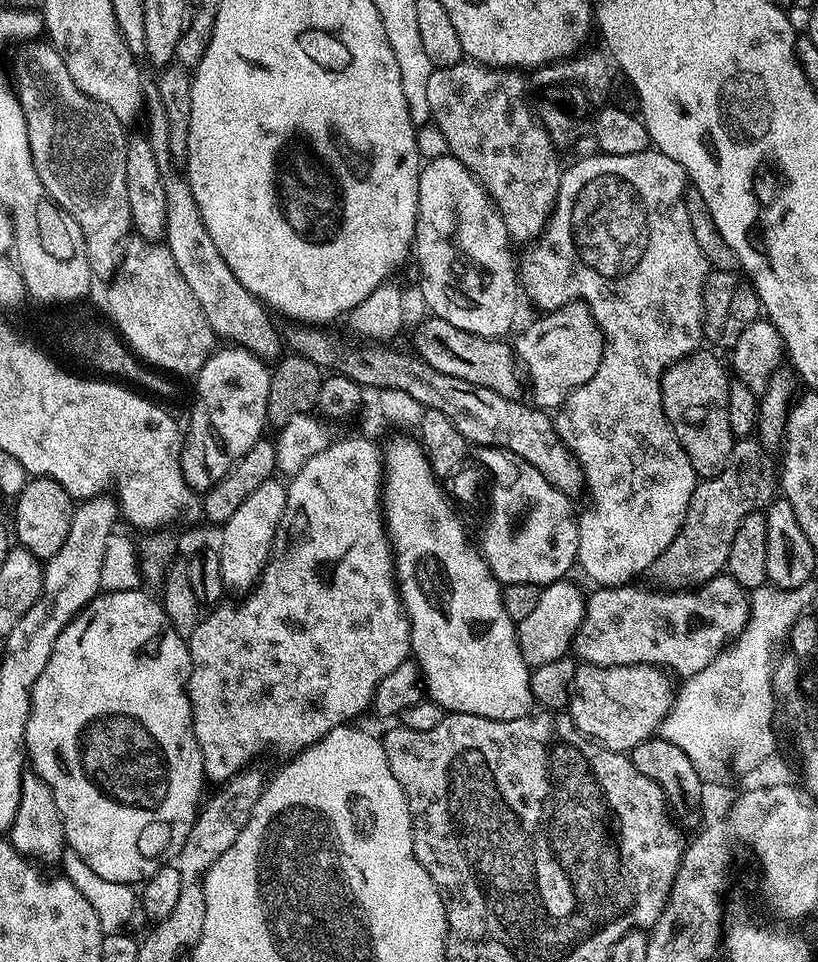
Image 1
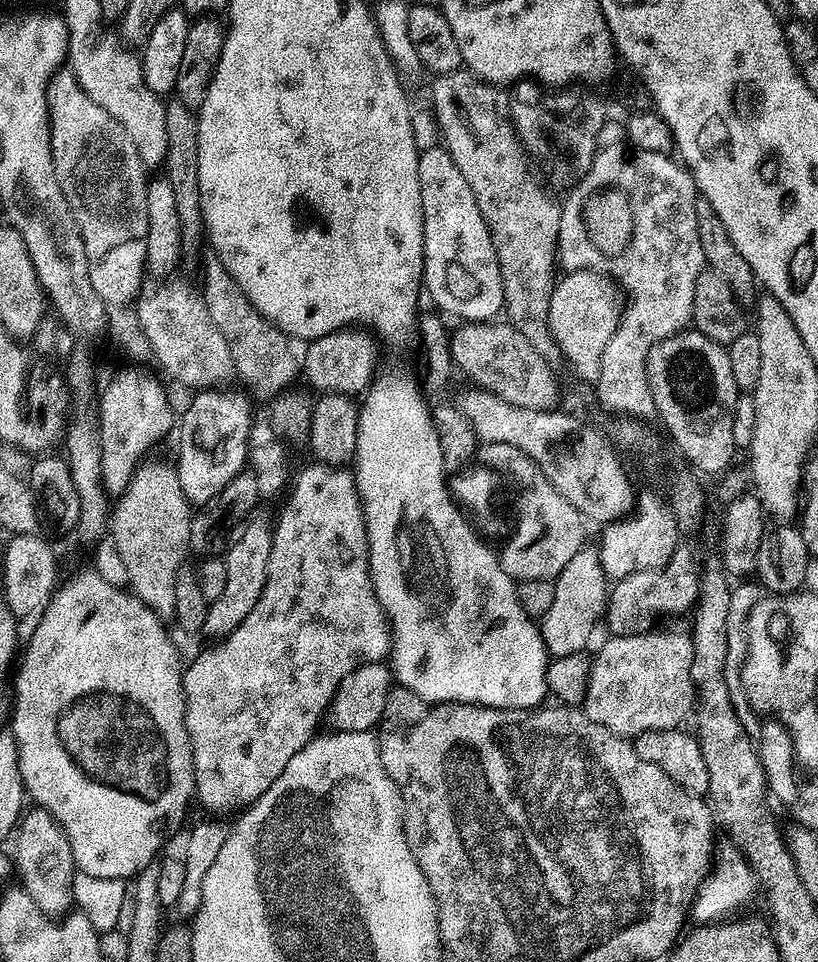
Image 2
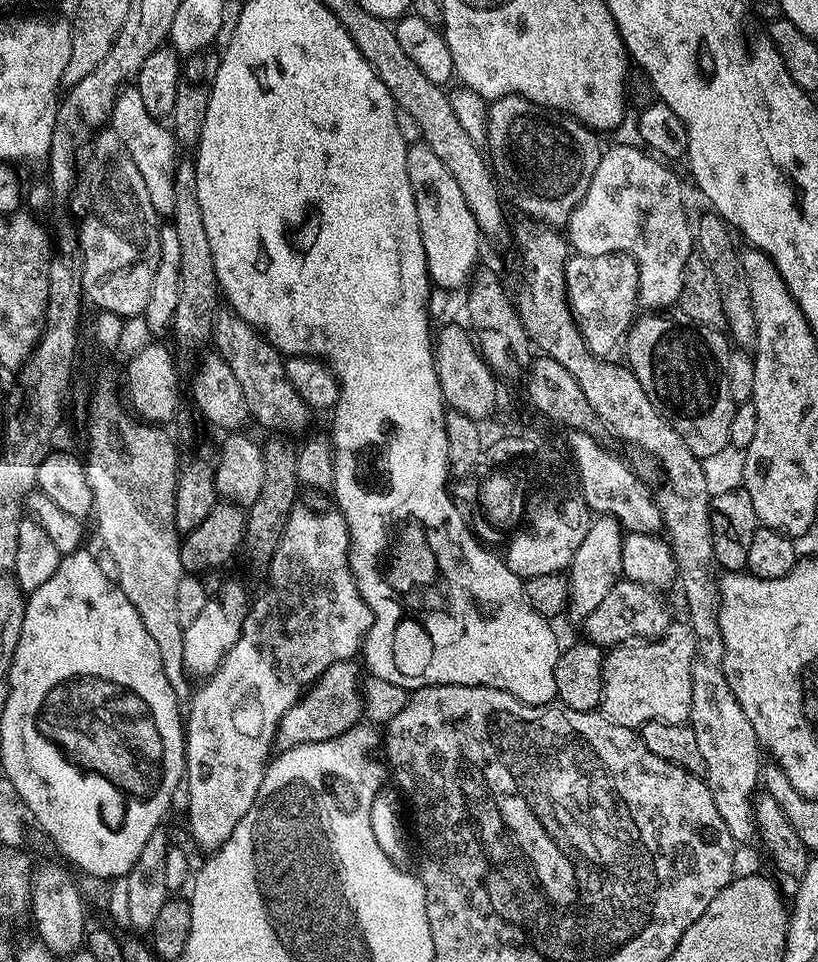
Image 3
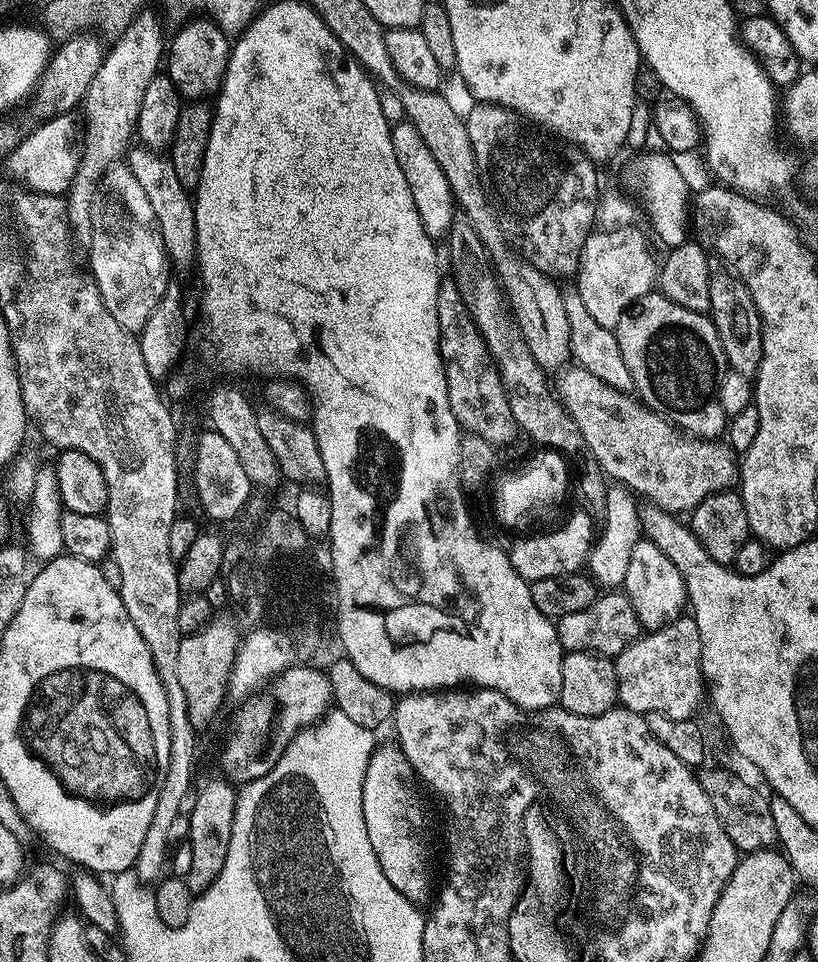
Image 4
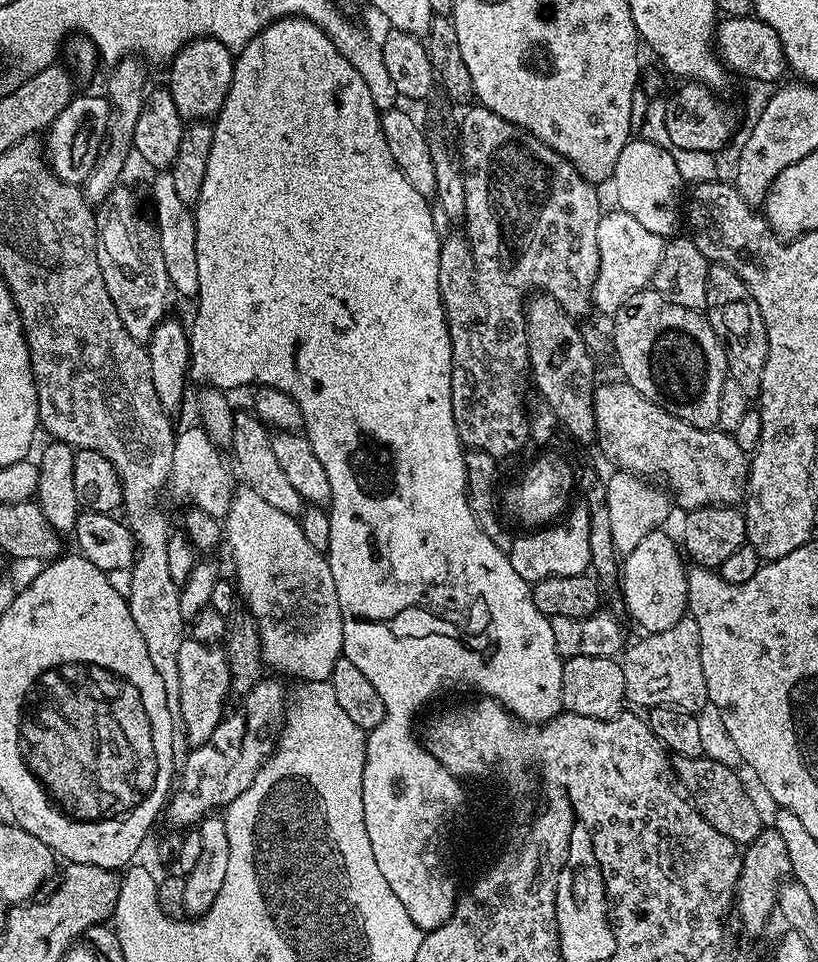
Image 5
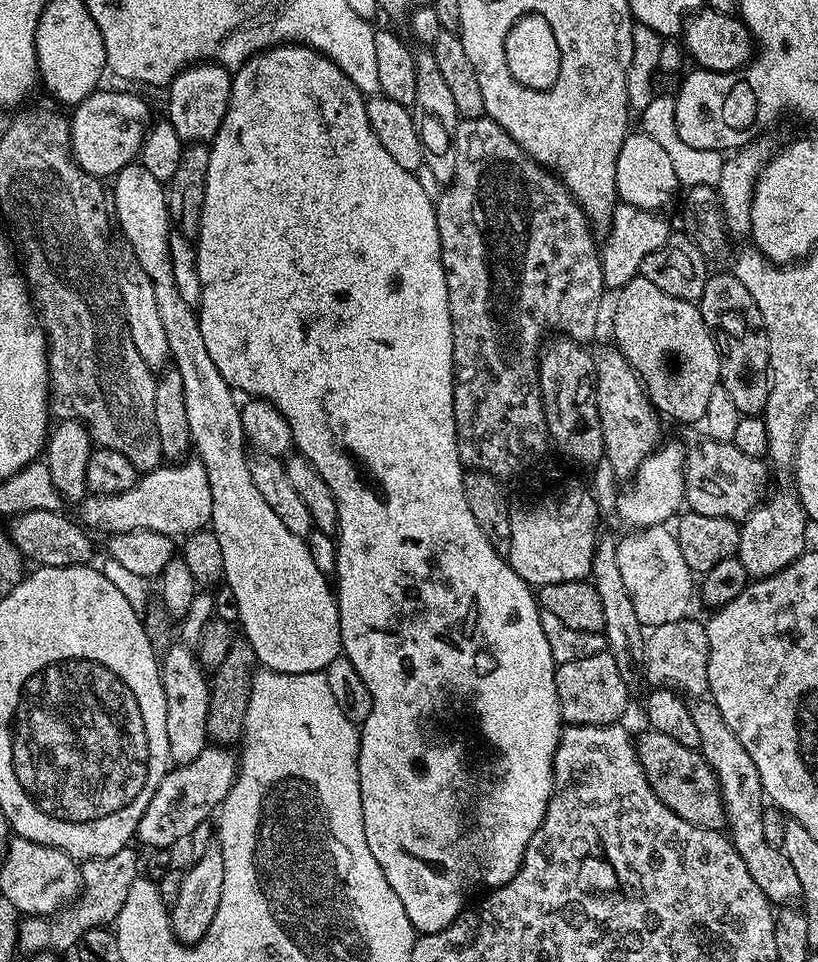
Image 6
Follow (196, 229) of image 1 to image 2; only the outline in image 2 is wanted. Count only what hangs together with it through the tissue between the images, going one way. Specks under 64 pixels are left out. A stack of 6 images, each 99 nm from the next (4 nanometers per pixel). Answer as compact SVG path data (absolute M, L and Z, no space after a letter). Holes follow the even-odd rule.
M208 254L204 260L204 288L202 287L204 305L214 326L226 338L226 346L230 346L230 358L235 375L245 389L257 401L271 401L272 397L291 388L298 380L298 356L292 353L293 341L281 328L275 328L268 319L244 297L238 282L222 266L222 262L214 254Z

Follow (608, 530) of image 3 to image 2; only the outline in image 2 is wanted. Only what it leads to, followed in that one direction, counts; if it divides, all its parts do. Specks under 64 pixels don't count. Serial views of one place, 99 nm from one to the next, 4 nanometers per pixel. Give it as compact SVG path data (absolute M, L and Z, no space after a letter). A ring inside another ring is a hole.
M591 546L580 548L578 554L574 554L574 558L570 558L570 562L566 562L564 569L554 577L554 583L554 604L538 620L542 642L552 658L584 652L584 643L592 627L601 623L610 591L610 581L602 570L599 551Z

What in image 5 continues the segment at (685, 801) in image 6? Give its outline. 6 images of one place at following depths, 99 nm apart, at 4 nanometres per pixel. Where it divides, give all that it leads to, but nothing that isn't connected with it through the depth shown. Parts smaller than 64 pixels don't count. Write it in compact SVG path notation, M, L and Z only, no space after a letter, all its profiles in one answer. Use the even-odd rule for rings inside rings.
M710 756L675 757L675 779L682 788L684 783L683 791L690 797L696 811L706 818L706 822L710 822L710 826L714 826L714 830L718 830L718 834L726 834L726 838L733 840L737 846L750 845L766 827L765 821L760 821L760 812L748 797L743 782L736 777L735 770L727 768L720 760L711 760Z

